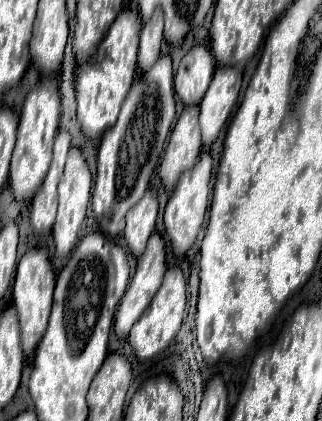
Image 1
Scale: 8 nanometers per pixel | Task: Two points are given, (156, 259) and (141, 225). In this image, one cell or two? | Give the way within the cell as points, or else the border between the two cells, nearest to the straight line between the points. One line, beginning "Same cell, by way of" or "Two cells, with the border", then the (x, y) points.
Two cells, with the border (138, 259), (145, 252), (148, 240), (155, 231)

